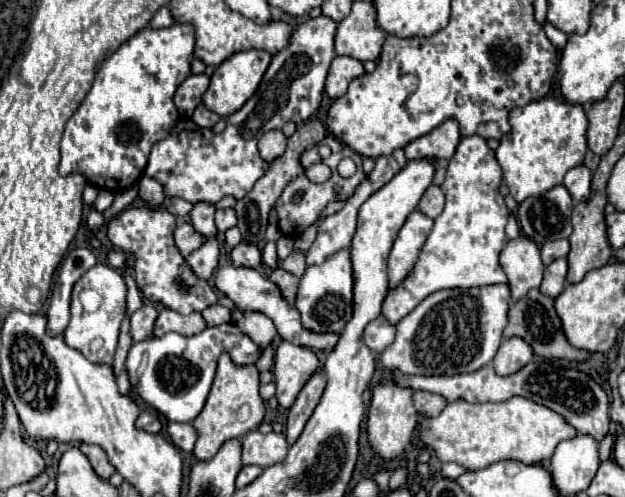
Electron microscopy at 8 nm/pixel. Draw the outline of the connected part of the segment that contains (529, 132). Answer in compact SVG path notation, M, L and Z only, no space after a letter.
M544 97L542 101L532 101L524 107L514 109L510 113L510 127L510 135L500 139L494 155L500 163L502 179L516 203L522 203L526 197L542 195L548 189L562 185L566 171L584 163L584 153L588 149L588 119L582 105Z

